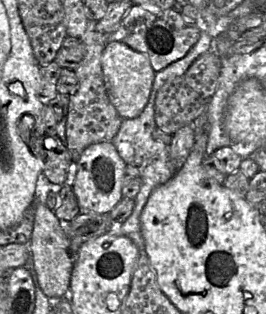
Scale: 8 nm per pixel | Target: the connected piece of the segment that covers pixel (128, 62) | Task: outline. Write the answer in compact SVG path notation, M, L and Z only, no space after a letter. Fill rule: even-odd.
M112 41L104 49L101 65L109 100L119 116L122 119L138 117L148 103L156 74L148 56L122 42Z

